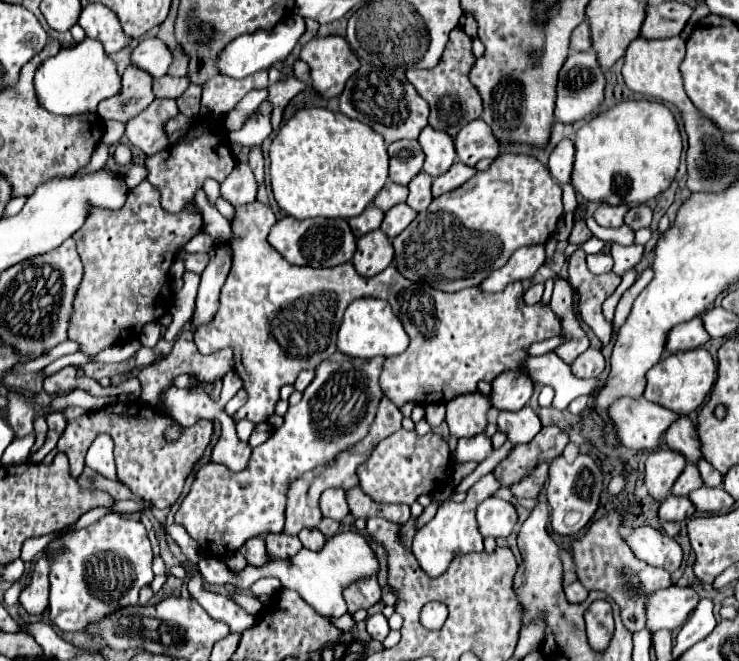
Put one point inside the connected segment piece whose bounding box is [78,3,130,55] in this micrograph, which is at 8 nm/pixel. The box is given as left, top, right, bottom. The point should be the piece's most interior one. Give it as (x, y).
(99, 22)

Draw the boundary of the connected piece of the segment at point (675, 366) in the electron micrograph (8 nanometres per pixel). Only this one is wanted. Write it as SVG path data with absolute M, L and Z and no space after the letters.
M698 347L692 351L670 353L656 367L652 367L646 373L648 383L646 383L644 397L678 415L690 415L692 411L696 411L702 405L702 401L710 393L714 379L716 379L716 363L704 347Z

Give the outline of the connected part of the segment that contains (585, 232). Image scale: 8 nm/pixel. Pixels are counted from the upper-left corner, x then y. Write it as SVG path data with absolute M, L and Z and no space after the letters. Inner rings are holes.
M576 219L576 221L574 221L574 229L572 229L572 233L570 233L570 243L580 245L580 243L584 243L584 241L590 239L590 237L592 237L592 233L590 233L590 229L586 227L586 221L584 221L584 219Z

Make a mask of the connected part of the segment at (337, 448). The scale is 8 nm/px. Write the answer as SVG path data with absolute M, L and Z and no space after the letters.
M336 351L316 367L314 381L306 387L302 401L288 407L284 423L262 445L252 449L248 469L225 475L224 465L208 462L200 467L192 491L184 497L175 515L175 522L198 541L200 553L224 557L230 549L238 551L252 537L284 529L288 485L316 465L328 465L332 457L338 457L368 435L380 397L384 397L380 387L384 361L386 357L360 361Z

